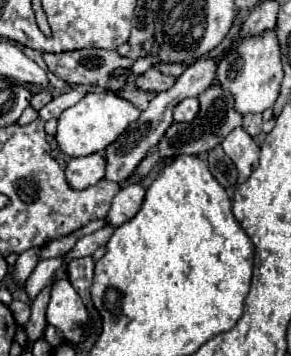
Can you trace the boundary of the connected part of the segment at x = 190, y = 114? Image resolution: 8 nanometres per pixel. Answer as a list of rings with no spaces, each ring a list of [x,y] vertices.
[[[186,99],[180,105],[176,105],[174,121],[176,123],[190,123],[198,115],[198,109],[200,109],[200,103],[196,99]]]

